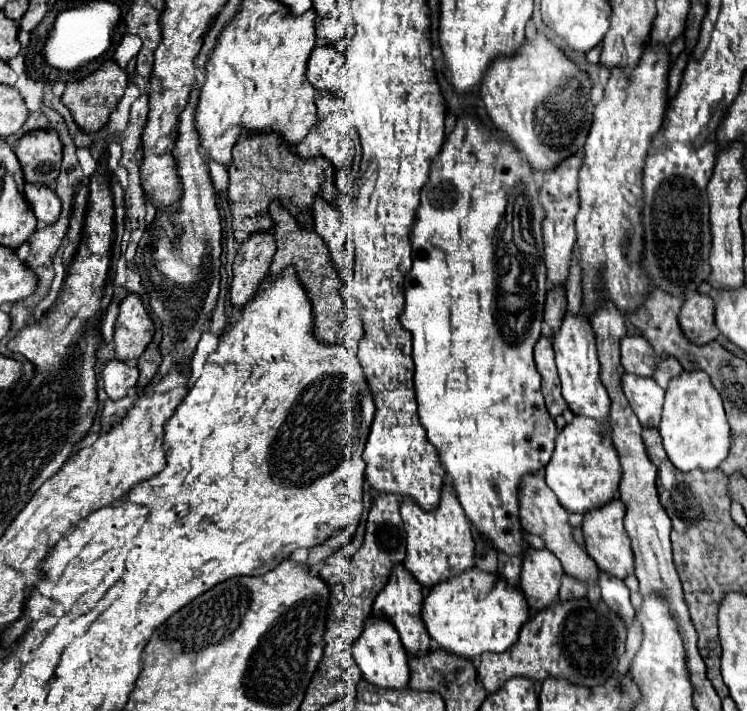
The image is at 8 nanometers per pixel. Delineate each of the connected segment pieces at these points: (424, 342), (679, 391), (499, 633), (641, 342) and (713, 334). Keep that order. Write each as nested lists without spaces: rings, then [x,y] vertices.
[[[472,115],[462,117],[456,121],[454,131],[446,137],[444,147],[440,155],[434,159],[432,171],[430,171],[430,181],[422,189],[422,199],[420,199],[420,209],[418,209],[418,223],[414,223],[412,229],[412,269],[406,275],[404,281],[404,295],[406,295],[406,307],[400,315],[402,325],[412,333],[412,359],[416,365],[414,373],[414,389],[416,389],[416,401],[418,401],[418,413],[420,413],[420,423],[424,425],[428,433],[428,441],[436,447],[440,465],[448,473],[458,501],[462,503],[468,519],[480,533],[480,537],[496,551],[508,553],[508,555],[520,555],[524,557],[528,549],[532,547],[524,539],[524,527],[520,523],[518,515],[518,487],[522,485],[522,479],[528,473],[540,473],[546,463],[550,461],[550,455],[554,451],[554,439],[558,435],[554,419],[548,415],[544,397],[540,391],[540,375],[536,373],[534,365],[534,345],[542,335],[542,311],[546,303],[546,267],[542,261],[542,209],[538,209],[536,201],[536,185],[534,185],[534,173],[530,173],[530,167],[518,157],[516,149],[502,137],[498,131],[490,131],[484,127],[478,119]]]
[[[682,373],[674,381],[670,381],[666,389],[666,401],[662,411],[660,435],[664,441],[664,449],[668,459],[682,473],[702,469],[714,471],[730,453],[730,425],[726,421],[722,397],[710,383],[706,373]]]
[[[468,569],[464,575],[440,581],[430,589],[430,595],[422,605],[422,621],[428,635],[444,651],[462,655],[466,659],[478,659],[482,653],[504,653],[516,641],[520,627],[528,621],[530,609],[522,591],[510,587],[500,575],[484,573],[480,569]]]
[[[626,335],[620,341],[620,353],[626,373],[634,373],[640,377],[652,377],[654,369],[660,363],[660,357],[652,349],[652,345],[640,335]]]
[[[694,293],[684,301],[678,323],[690,343],[706,345],[714,341],[718,337],[718,329],[714,325],[714,299],[710,295]]]

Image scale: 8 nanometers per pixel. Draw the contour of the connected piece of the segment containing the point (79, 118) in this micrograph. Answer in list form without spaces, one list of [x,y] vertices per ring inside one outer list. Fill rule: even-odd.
[[[108,59],[88,77],[84,77],[80,81],[68,81],[62,101],[70,109],[74,121],[84,129],[84,133],[96,133],[98,129],[102,129],[108,123],[110,115],[116,111],[126,87],[128,87],[126,71],[122,67],[118,67],[116,61]]]

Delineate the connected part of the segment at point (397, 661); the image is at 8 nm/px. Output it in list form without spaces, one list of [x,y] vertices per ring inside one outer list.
[[[370,617],[370,621],[364,627],[364,633],[352,645],[352,655],[362,671],[362,677],[370,685],[376,685],[380,689],[398,689],[398,691],[408,687],[410,681],[408,655],[402,649],[402,643],[398,641],[398,633],[394,633],[394,625],[390,625],[390,621]]]

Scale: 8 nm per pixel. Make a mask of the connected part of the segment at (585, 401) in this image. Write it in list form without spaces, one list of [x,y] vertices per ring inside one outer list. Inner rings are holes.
[[[566,315],[562,319],[562,329],[558,331],[558,337],[554,337],[552,345],[556,353],[556,367],[562,381],[562,397],[566,399],[570,411],[574,415],[584,415],[604,425],[610,413],[610,397],[604,385],[600,383],[600,363],[596,355],[592,327],[586,325],[586,321],[582,321],[582,315]]]

